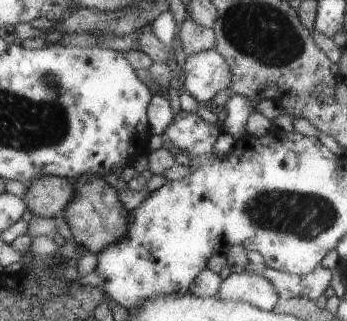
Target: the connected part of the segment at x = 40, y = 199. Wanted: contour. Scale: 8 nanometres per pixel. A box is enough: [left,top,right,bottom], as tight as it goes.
[22,176,75,218]

